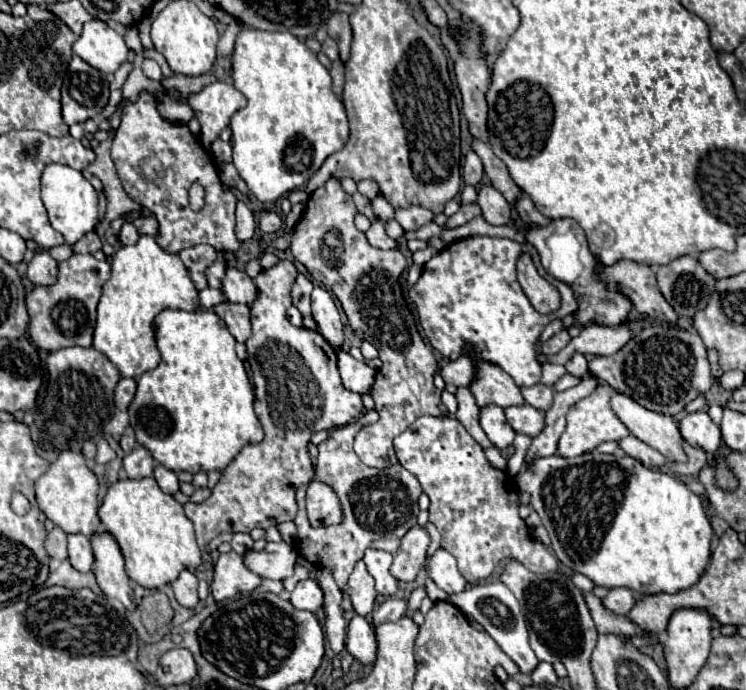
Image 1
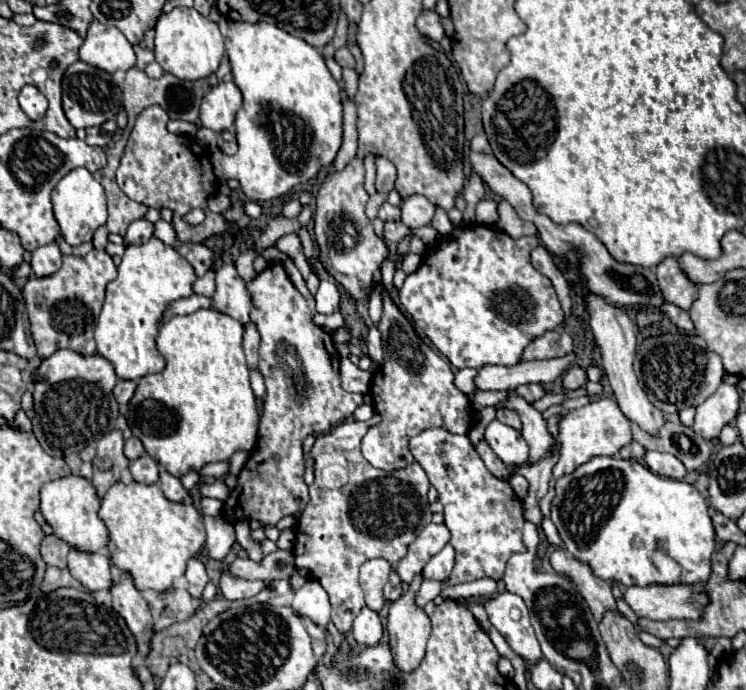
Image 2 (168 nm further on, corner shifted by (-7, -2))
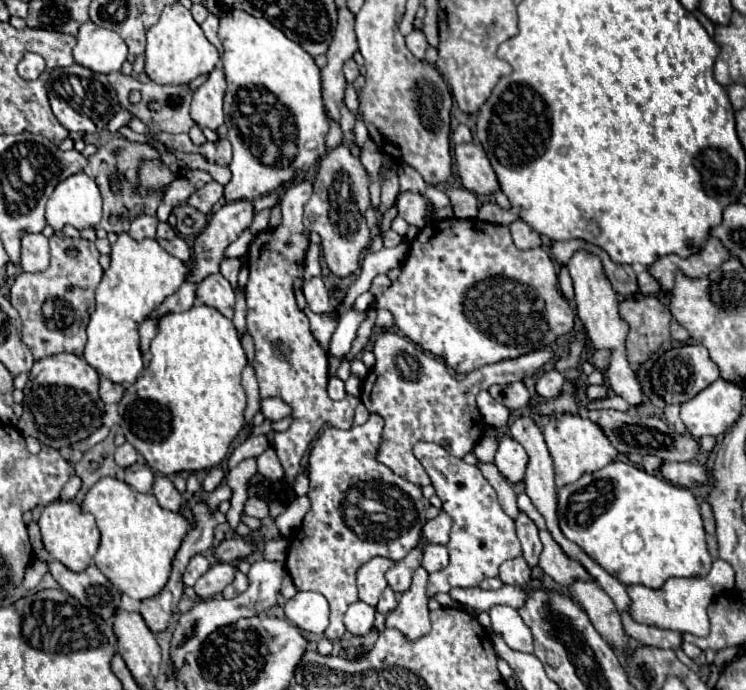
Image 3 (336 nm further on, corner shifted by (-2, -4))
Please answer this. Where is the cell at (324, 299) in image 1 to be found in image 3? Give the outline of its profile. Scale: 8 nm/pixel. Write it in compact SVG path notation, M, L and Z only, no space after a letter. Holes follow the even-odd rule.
M311 277L309 281L303 283L303 295L307 299L307 305L313 313L325 313L331 309L329 301L329 291L323 285L321 277Z

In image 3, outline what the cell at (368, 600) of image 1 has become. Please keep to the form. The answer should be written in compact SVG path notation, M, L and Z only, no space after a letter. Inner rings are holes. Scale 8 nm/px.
M375 557L371 559L367 565L363 565L357 573L357 587L359 587L359 599L369 603L369 605L377 605L383 589L387 587L385 581L385 571L391 569L395 563L387 557Z

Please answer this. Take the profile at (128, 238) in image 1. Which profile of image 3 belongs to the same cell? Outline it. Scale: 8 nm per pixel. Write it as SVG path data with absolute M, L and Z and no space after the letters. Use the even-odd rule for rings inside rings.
M139 215L133 223L131 223L131 229L129 229L129 235L137 241L145 239L145 237L155 237L155 231L157 231L157 223L159 219L153 217L153 215Z

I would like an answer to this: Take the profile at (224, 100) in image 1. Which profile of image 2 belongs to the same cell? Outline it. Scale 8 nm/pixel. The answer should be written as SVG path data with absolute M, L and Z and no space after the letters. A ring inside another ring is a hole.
M222 81L212 87L200 105L200 123L216 133L222 133L234 125L236 111L240 109L242 95L232 81Z

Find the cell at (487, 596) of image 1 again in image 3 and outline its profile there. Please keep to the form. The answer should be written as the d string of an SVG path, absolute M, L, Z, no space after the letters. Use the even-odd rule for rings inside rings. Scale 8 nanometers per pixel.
M497 605L489 611L489 615L491 615L491 631L499 633L499 637L503 637L503 641L511 649L533 653L533 635L519 617L517 609L507 605Z

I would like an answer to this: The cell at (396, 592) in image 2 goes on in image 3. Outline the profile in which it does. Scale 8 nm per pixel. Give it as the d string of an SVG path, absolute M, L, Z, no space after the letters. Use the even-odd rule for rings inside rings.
M387 587L387 589L383 591L383 595L381 595L381 599L379 599L379 605L377 605L375 609L377 609L379 613L387 615L389 611L393 611L393 609L395 609L395 605L397 605L395 593L393 593L393 589L391 589L391 587Z

